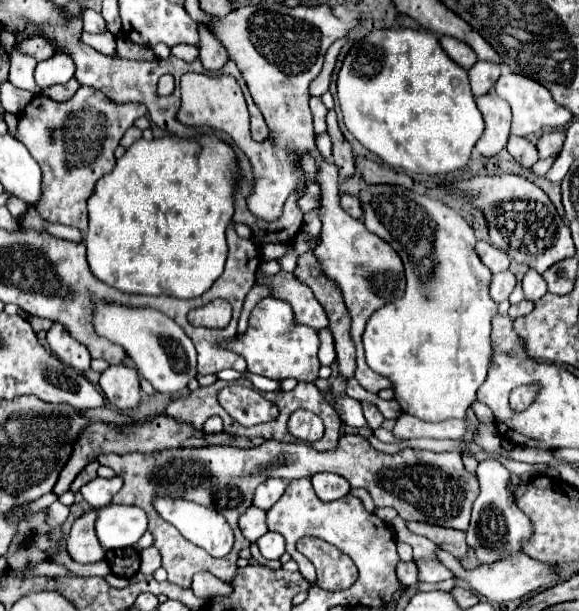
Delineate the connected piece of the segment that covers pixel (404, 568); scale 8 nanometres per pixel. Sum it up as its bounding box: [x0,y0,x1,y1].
[397,562,417,586]

